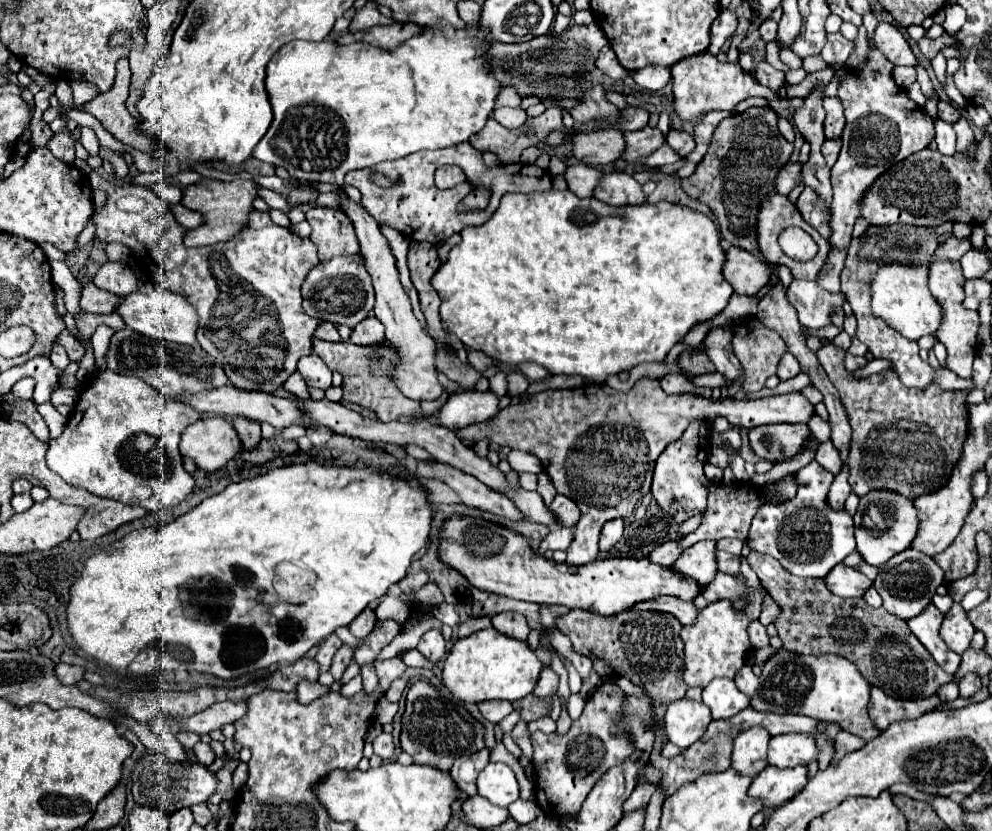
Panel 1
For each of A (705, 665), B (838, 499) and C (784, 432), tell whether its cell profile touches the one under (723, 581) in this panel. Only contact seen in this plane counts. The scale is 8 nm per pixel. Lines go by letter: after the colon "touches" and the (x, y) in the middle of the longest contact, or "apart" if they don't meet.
A: touches (732, 605)
B: apart
C: apart

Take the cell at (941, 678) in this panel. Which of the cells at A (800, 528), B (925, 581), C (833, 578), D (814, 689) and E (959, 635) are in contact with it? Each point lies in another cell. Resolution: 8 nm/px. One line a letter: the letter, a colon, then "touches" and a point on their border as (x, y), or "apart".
A: touches (784, 567)
B: touches (893, 614)
C: touches (837, 594)
D: touches (832, 653)
E: apart

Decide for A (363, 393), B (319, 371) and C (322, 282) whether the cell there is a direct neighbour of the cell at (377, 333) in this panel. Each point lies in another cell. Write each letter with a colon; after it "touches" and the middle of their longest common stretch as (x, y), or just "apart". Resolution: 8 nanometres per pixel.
A: touches (365, 345)
B: apart
C: touches (362, 319)

